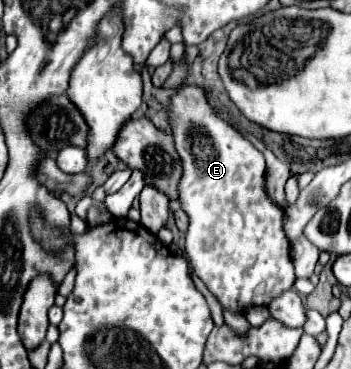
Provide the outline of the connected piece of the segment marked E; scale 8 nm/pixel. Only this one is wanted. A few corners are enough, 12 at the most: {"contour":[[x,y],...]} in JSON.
{"contour":[[172,97],[186,255],[226,309],[292,287],[264,155]]}

